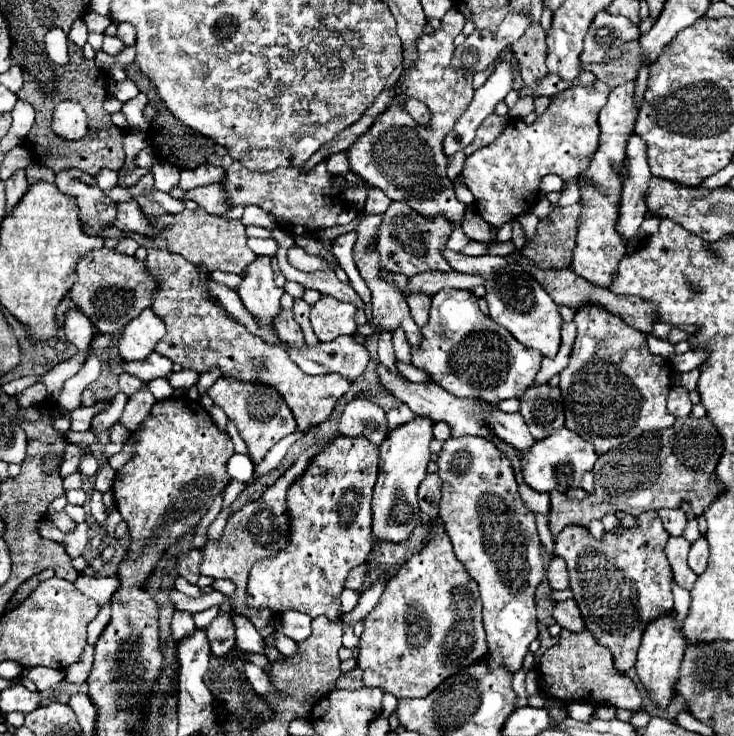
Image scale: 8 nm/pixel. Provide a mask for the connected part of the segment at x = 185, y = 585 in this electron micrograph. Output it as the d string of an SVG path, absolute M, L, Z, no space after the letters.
M178 576L176 590L180 590L182 594L186 594L186 596L190 596L190 598L200 598L200 596L204 596L204 592L200 590L200 586L194 586L194 584L186 582L182 576Z

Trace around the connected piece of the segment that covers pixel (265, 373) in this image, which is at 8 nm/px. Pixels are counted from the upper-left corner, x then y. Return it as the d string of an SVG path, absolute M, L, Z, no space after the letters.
M150 242L146 270L158 282L158 288L152 294L150 310L166 324L166 334L156 344L158 354L196 372L208 372L212 366L216 366L220 368L224 378L234 378L252 384L268 384L286 400L288 408L292 410L298 422L298 430L302 432L328 420L338 398L348 390L348 380L338 378L338 374L304 374L290 360L290 354L282 346L264 342L260 336L252 334L244 324L236 322L220 306L220 302L210 296L206 284L210 280L210 274L202 274L194 266L188 266L188 262L184 262L184 258L180 258L178 254L170 254L166 248L156 250Z

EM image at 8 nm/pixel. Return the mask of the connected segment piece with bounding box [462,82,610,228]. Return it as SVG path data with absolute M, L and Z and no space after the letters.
M604 82L594 86L572 86L556 94L548 110L530 126L522 120L510 120L496 142L480 148L466 158L462 178L474 194L478 214L492 226L502 226L512 216L528 212L538 198L538 184L546 174L558 174L564 182L574 180L588 168L598 146L598 112L604 106L610 88Z

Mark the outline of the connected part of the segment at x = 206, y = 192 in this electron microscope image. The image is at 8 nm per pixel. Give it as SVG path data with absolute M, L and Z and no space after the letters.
M222 182L218 184L210 184L210 186L200 186L194 190L180 190L176 188L172 192L174 198L188 198L188 200L196 200L198 206L202 206L204 210L208 210L210 214L226 214L232 206L228 204L230 200L226 200L226 188Z

